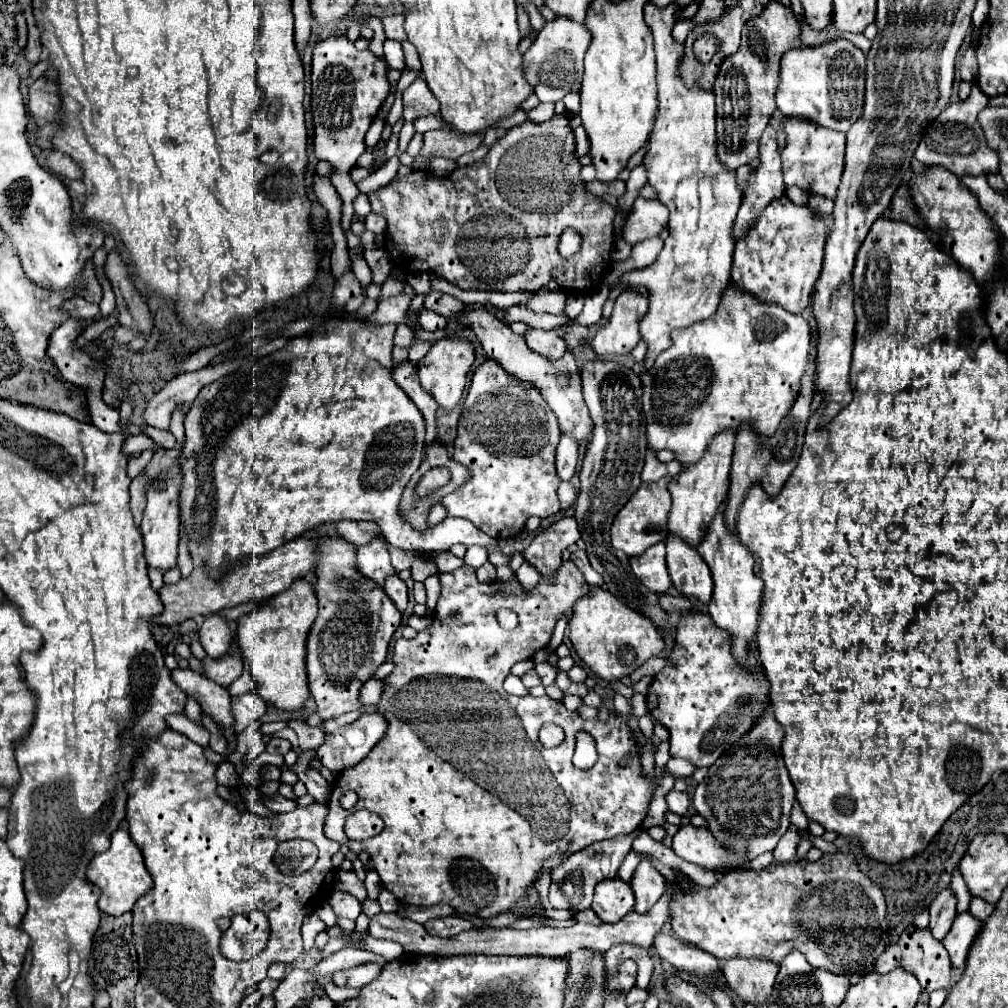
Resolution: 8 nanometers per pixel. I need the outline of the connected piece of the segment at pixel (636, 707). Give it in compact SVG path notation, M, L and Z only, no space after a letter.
M634 694L632 700L630 700L630 706L632 706L632 718L634 720L638 720L640 716L644 716L648 712L648 708L646 708L646 696L642 696L642 694Z

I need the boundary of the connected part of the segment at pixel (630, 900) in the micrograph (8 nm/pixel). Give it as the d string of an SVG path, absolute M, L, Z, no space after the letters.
M620 878L600 880L594 892L592 910L600 916L602 922L622 920L628 912L634 910L634 892L630 884L622 882Z

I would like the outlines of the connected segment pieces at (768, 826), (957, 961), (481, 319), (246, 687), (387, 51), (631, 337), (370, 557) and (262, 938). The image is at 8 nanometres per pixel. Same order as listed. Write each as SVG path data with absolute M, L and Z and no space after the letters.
M772 710L764 714L746 736L716 760L692 798L696 812L708 820L708 828L720 844L742 856L750 854L750 858L776 848L790 826L790 810L796 796L780 754L784 730L772 716Z
M962 912L962 914L956 916L950 932L946 934L944 948L950 954L952 966L956 966L958 970L964 968L968 950L970 950L972 942L978 938L980 930L982 930L982 922L976 920L970 912Z
M430 292L424 300L424 306L440 316L444 316L450 322L458 322L462 326L466 326L472 336L482 344L482 348L486 350L486 354L494 360L500 360L504 370L518 378L524 380L528 384L534 384L534 388L538 388L544 396L544 400L548 402L550 410L558 416L560 422L560 430L562 434L570 436L578 446L586 448L586 444L590 444L590 432L594 430L594 424L590 420L588 408L582 400L582 380L580 380L580 372L578 366L574 362L574 356L570 352L566 352L562 358L558 360L548 360L544 356L538 356L534 350L530 350L524 342L522 336L514 334L506 324L502 324L490 310L486 304L466 304L450 294L442 294L442 292Z
M246 664L242 676L240 676L240 678L238 678L230 688L228 688L228 692L230 692L232 696L240 696L240 694L250 692L250 690L256 690L256 680L254 680L254 674L250 672L248 664Z
M384 40L384 56L386 62L390 64L390 68L404 72L406 70L406 62L404 62L404 54L402 54L402 46L396 40Z
M636 290L622 292L616 302L608 324L596 334L592 346L598 356L626 354L640 342L640 320L648 312L648 296Z
M378 534L372 542L368 542L366 546L358 548L358 558L356 558L356 566L358 570L376 580L378 584L384 584L384 578L390 574L396 574L396 570L390 564L390 554L388 554L388 546L382 534Z
M244 912L232 918L230 928L222 934L220 952L228 960L242 962L252 960L258 952L266 948L270 936L268 920L262 912Z

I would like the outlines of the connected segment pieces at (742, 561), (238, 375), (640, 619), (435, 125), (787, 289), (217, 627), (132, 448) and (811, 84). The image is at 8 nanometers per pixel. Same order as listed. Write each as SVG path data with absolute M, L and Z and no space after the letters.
M722 502L722 508L718 508L718 516L714 516L714 520L710 522L710 528L706 530L702 546L698 546L698 552L710 566L710 572L714 578L714 592L708 604L708 612L720 628L726 628L728 632L732 632L732 638L734 638L732 652L744 664L748 656L746 646L756 636L756 628L758 628L758 610L762 602L764 582L754 576L754 570L752 570L754 556L750 556L740 536L734 530L726 528L724 510L726 510L726 502Z
M330 318L326 320L326 330L318 336L300 336L300 338L292 338L286 342L284 348L260 356L254 364L254 360L250 362L250 366L240 368L230 372L228 376L224 376L222 380L216 380L214 384L208 384L206 388L202 388L202 392L196 396L188 416L184 418L184 428L186 428L186 444L180 452L180 468L184 474L184 484L182 484L182 492L180 492L180 510L182 510L182 524L184 524L184 532L190 538L190 554L192 558L202 558L206 564L206 570L210 572L212 578L220 576L226 572L226 568L232 568L236 564L236 560L240 560L242 556L248 554L266 554L272 552L274 548L286 544L286 540L294 540L300 534L304 534L306 530L312 530L318 524L324 522L338 522L338 520L372 520L380 526L382 534L386 536L386 540L404 550L404 552L412 552L416 556L436 556L440 552L450 550L452 544L464 544L464 546L496 546L496 540L492 536L486 536L482 530L478 530L474 524L470 524L470 520L464 518L444 518L435 527L424 532L416 530L410 526L410 522L406 522L400 516L400 498L402 492L410 480L410 476L420 468L422 462L422 446L424 446L424 418L420 414L420 410L414 406L414 402L402 392L402 388L398 388L398 384L394 384L394 378L390 376L394 362L392 362L392 348L394 348L394 332L396 332L396 324L384 324L384 326L374 326L374 324L366 324L360 320L346 320L346 318Z
M590 586L586 596L582 596L568 622L570 628L570 642L580 656L580 660L600 678L612 682L620 680L624 674L632 674L638 666L642 666L650 656L656 656L664 642L662 632L646 620L640 612L626 608L616 596L610 596L606 588Z
M424 116L424 118L416 118L414 120L414 126L416 126L416 132L424 134L428 130L442 130L446 128L448 124L442 124L442 116Z
M786 196L770 202L758 218L758 224L734 246L732 282L758 294L766 302L770 300L782 308L786 306L788 312L802 314L821 272L824 234L824 224L806 206L796 206Z
M210 616L200 628L200 642L210 658L220 658L228 652L234 628L222 616Z
M126 434L126 440L124 440L124 446L122 446L122 450L128 456L132 456L136 453L141 453L146 448L150 448L150 450L158 450L160 446L152 440L152 438L148 438L148 436L144 436L144 434L140 434L140 436L132 436L132 434Z
M836 40L820 46L800 46L782 54L776 104L784 116L806 116L824 128L848 132L850 124L862 116L864 80L866 54L852 42Z

